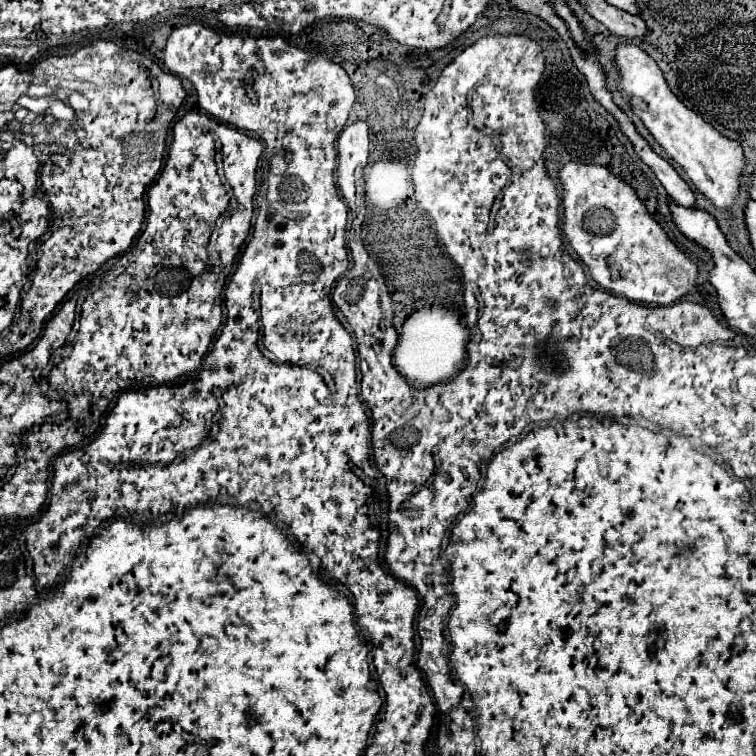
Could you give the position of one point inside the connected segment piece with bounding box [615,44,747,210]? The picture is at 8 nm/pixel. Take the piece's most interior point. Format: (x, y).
(715, 164)

